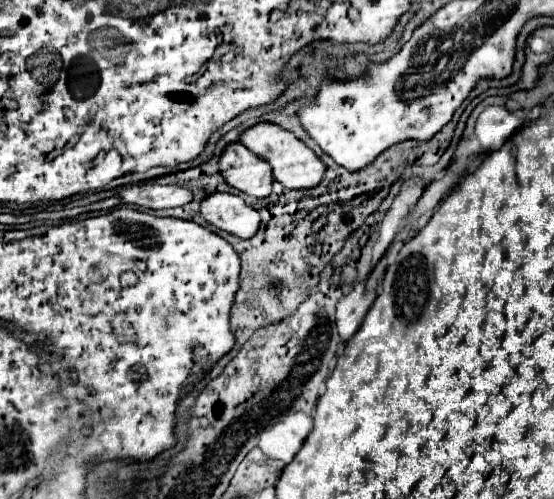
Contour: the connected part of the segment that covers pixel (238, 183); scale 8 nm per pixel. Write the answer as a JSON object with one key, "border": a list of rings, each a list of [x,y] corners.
{"border":[[[240,142],[226,148],[220,158],[220,170],[228,184],[244,194],[256,198],[266,198],[272,194],[274,178],[270,164],[258,154],[246,150]]]}

